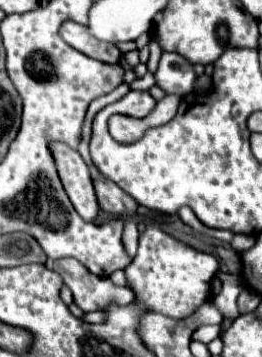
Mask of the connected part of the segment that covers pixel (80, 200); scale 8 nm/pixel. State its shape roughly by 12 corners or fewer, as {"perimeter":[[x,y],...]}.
{"perimeter":[[48,144],[76,212],[92,222],[98,202],[82,156]]}

